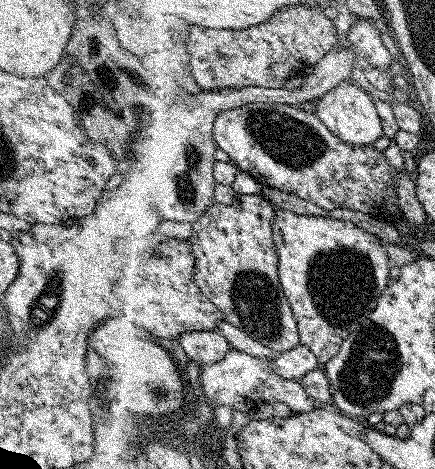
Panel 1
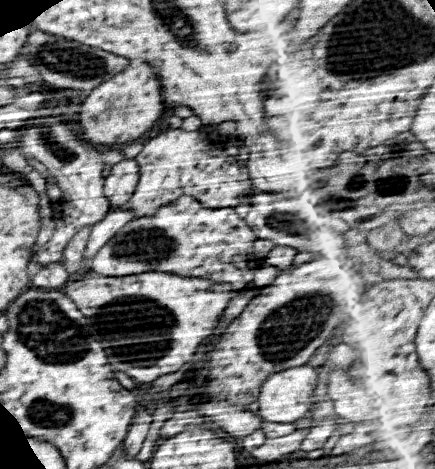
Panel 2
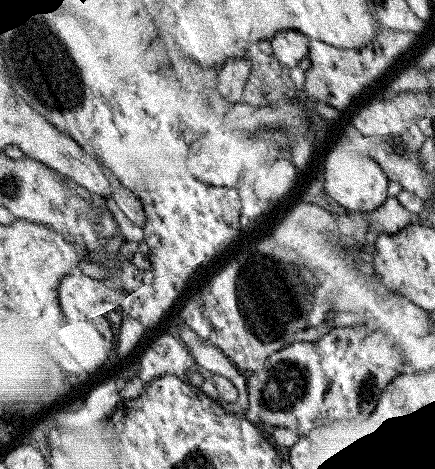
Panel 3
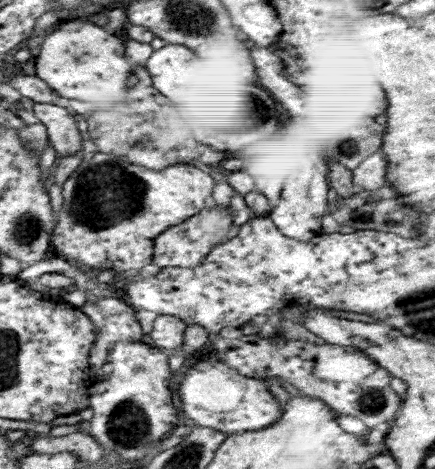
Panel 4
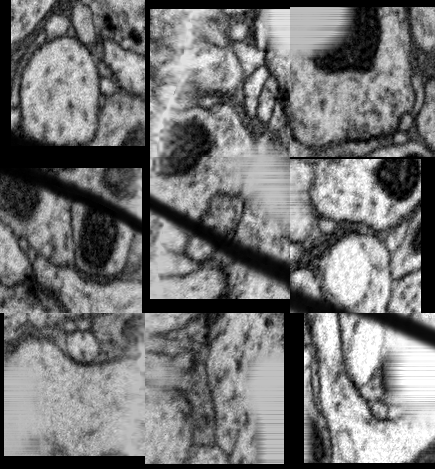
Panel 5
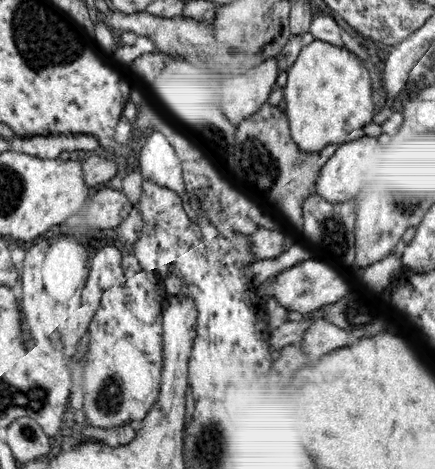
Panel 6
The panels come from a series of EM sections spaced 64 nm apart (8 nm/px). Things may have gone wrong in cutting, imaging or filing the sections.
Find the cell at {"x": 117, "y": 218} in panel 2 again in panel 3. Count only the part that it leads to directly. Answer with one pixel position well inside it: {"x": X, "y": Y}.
{"x": 208, "y": 358}

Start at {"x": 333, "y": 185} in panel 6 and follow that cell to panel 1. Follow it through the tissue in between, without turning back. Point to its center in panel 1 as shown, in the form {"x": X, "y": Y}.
{"x": 346, "y": 111}

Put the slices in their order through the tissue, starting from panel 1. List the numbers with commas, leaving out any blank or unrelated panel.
1, 2, 3, 4, 5, 6

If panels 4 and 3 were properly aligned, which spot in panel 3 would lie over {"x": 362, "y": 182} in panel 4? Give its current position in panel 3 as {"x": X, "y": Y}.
{"x": 226, "y": 100}

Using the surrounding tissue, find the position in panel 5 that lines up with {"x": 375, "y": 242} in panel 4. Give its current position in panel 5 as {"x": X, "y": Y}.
{"x": 217, "y": 378}

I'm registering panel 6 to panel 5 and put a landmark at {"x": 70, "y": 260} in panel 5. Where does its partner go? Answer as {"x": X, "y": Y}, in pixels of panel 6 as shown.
{"x": 363, "y": 255}

